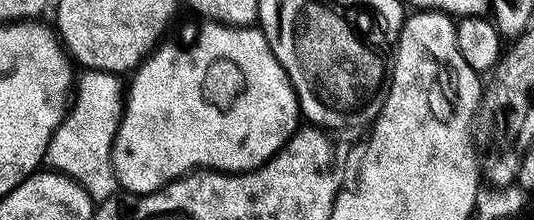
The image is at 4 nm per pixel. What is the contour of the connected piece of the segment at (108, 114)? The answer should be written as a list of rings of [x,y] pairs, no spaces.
[[[90,70],[82,74],[75,88],[75,104],[50,140],[45,162],[52,171],[76,180],[88,191],[94,203],[100,204],[111,194],[107,190],[113,180],[111,149],[123,112],[123,96],[121,92],[119,94],[116,75]]]

